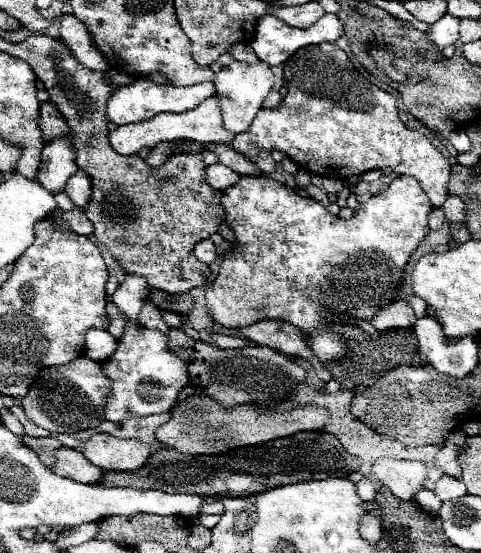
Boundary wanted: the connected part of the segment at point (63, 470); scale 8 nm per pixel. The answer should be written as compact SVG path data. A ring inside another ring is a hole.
M59 448L57 450L57 462L53 466L53 472L63 476L63 478L71 478L75 482L83 482L83 484L99 484L101 482L101 468L93 466L79 450L73 448Z

